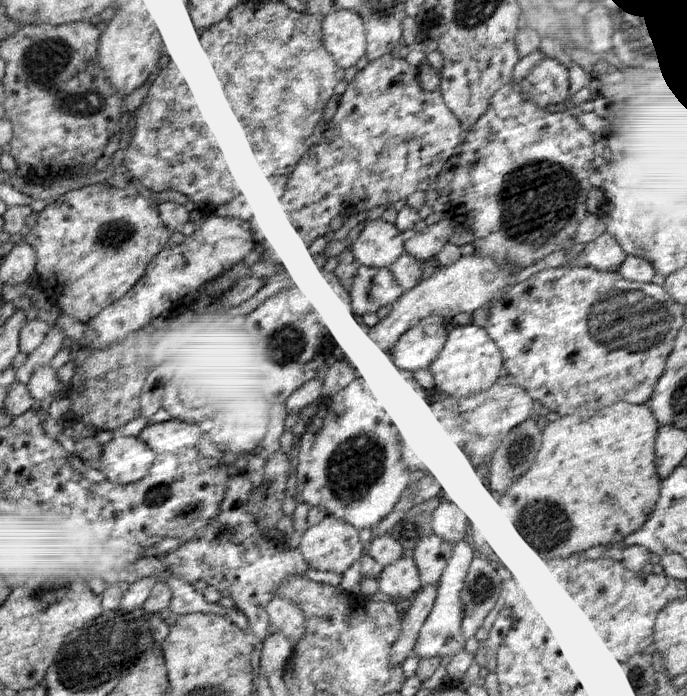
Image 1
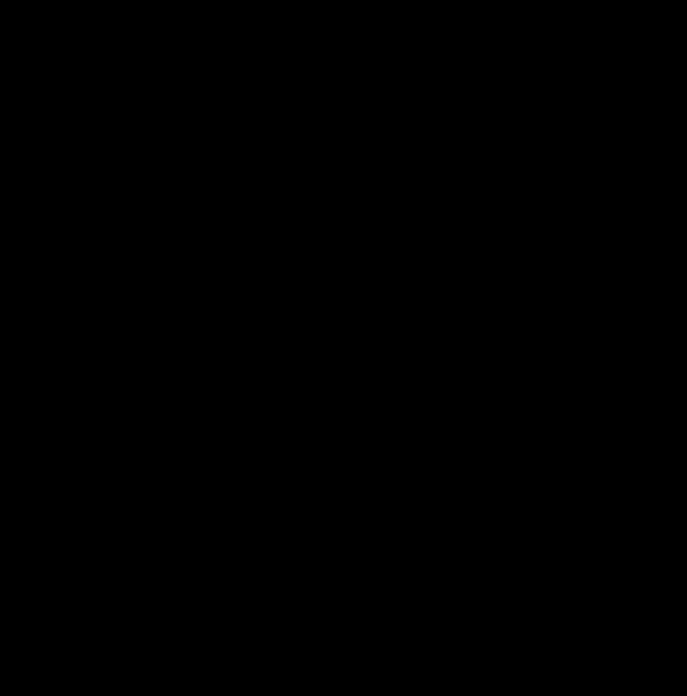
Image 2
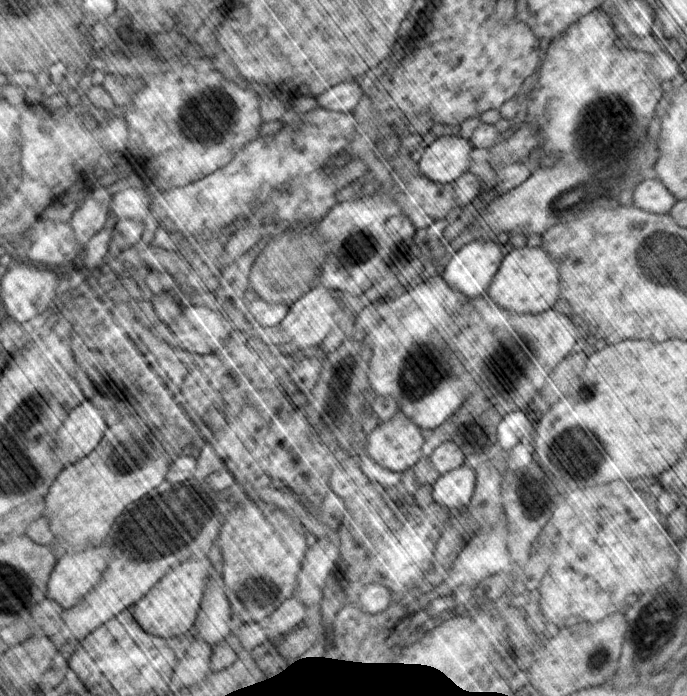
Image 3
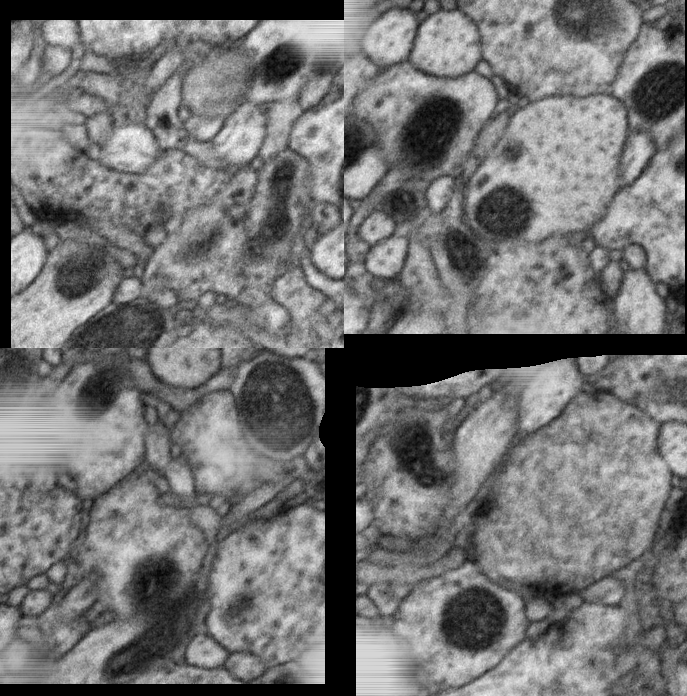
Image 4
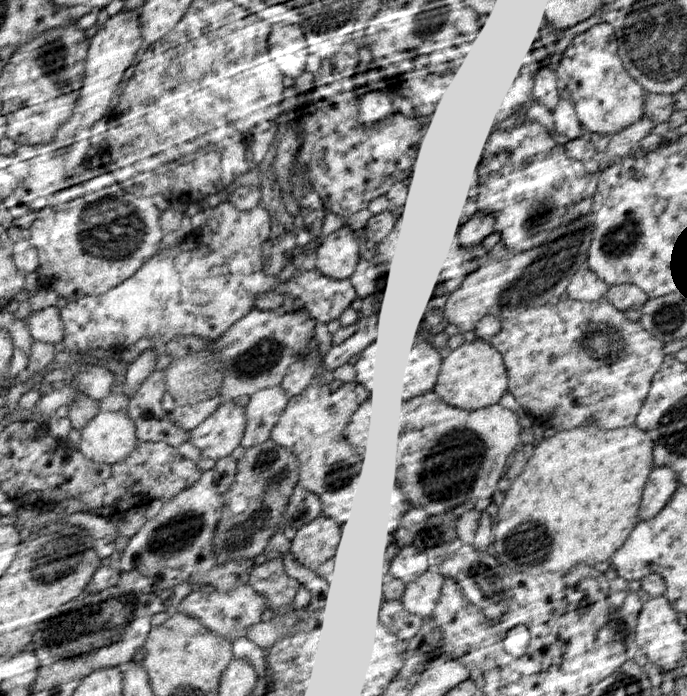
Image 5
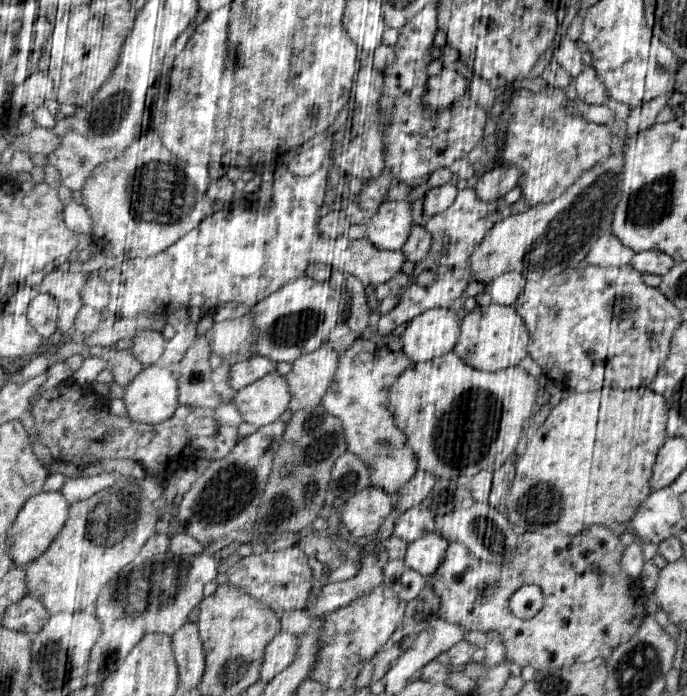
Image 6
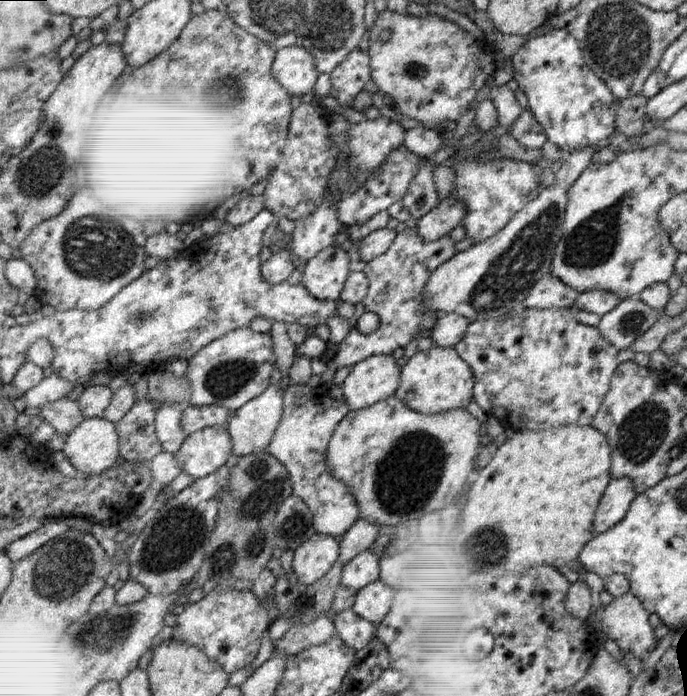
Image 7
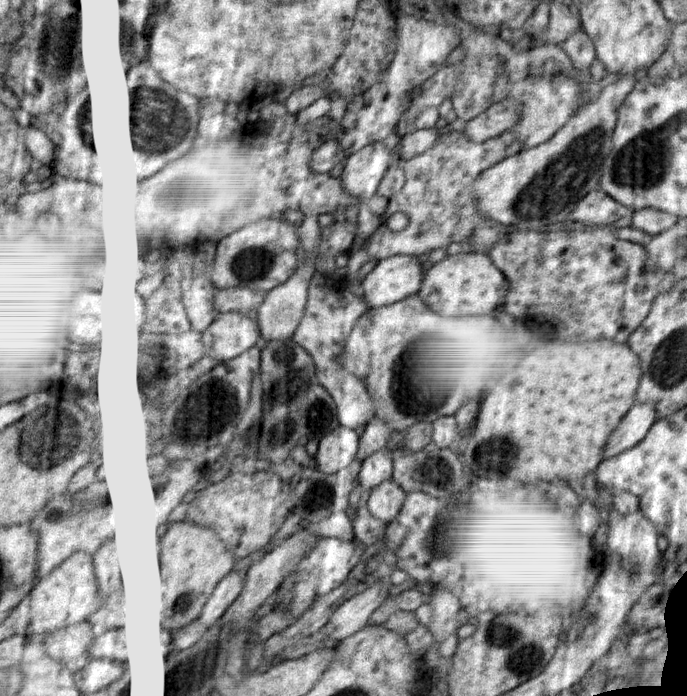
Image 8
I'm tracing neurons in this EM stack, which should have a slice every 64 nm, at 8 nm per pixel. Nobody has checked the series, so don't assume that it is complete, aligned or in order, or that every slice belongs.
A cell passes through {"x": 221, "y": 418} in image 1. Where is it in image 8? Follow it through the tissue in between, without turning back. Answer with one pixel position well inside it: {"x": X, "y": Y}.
{"x": 234, "y": 333}

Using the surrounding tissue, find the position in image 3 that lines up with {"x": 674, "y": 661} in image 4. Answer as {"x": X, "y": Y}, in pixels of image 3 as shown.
{"x": 405, "y": 171}

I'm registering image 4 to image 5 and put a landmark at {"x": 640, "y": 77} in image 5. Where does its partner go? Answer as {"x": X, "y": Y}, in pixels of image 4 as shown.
{"x": 259, "y": 445}

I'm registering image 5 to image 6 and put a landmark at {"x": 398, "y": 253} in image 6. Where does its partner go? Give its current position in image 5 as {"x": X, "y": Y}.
{"x": 345, "y": 284}

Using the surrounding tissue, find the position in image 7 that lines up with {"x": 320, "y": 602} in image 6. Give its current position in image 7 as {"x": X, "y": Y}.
{"x": 269, "y": 650}

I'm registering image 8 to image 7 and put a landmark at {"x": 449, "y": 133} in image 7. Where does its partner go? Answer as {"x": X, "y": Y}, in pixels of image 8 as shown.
{"x": 502, "y": 40}

